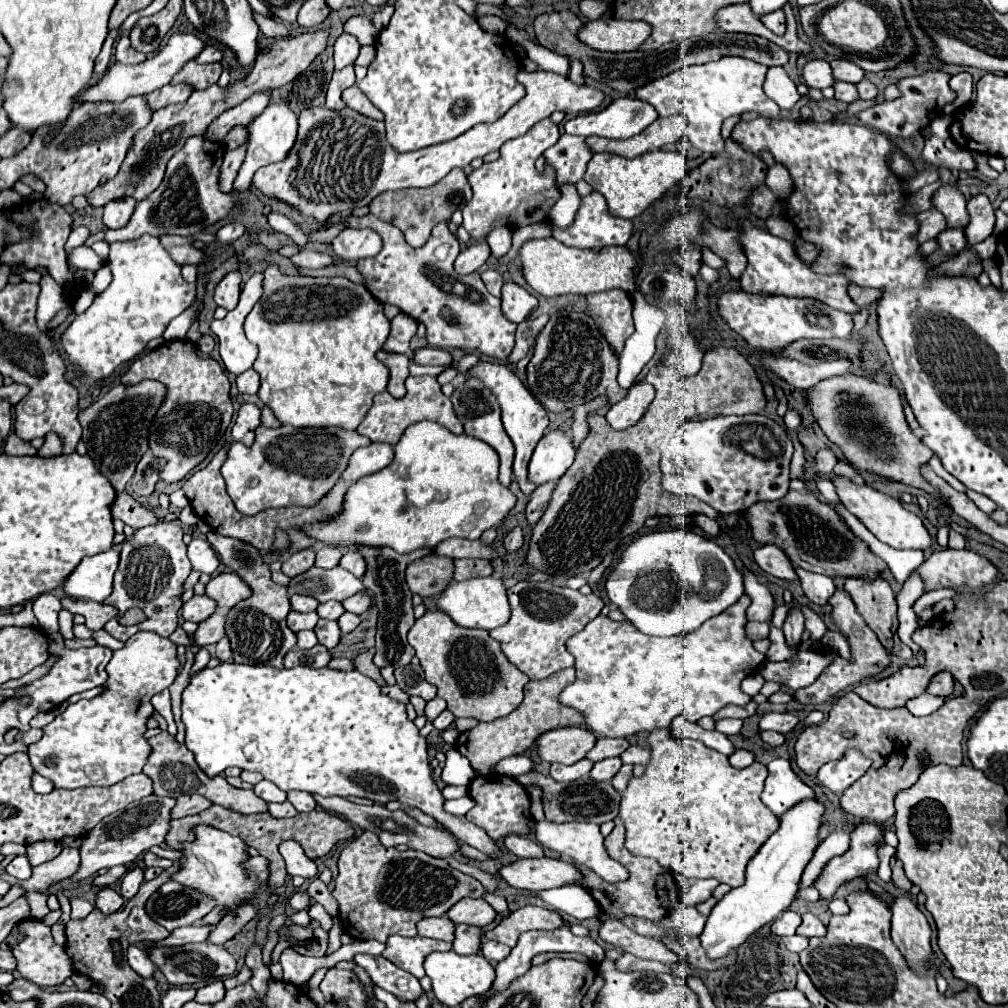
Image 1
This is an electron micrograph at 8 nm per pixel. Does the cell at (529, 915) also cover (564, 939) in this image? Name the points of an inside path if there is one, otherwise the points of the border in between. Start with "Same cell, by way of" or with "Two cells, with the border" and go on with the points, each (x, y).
Two cells, with the border (511, 949), (514, 946), (516, 946), (519, 937), (524, 932), (536, 930), (556, 930), (556, 928), (561, 928), (568, 924)

